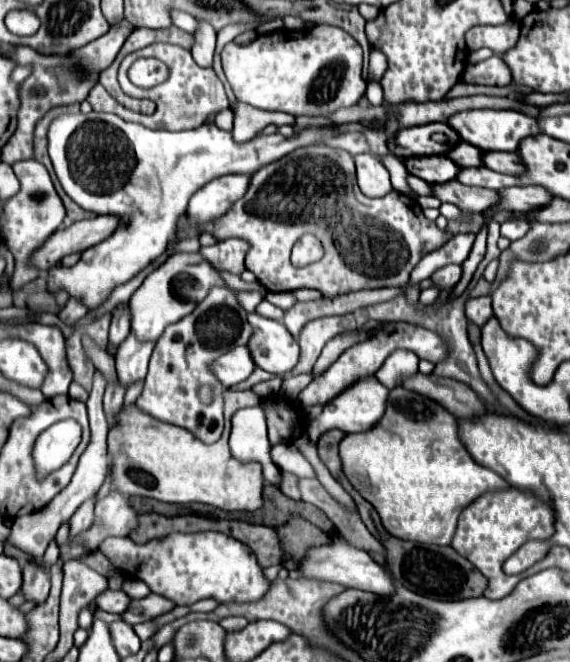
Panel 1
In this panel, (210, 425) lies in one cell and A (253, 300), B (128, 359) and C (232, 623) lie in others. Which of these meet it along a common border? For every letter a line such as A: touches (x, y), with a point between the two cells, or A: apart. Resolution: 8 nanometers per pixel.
A: touches (241, 303)
B: touches (148, 362)
C: apart

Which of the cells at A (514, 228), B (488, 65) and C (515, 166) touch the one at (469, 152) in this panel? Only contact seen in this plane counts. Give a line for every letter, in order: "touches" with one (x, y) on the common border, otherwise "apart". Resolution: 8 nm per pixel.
A: apart
B: apart
C: touches (483, 159)

